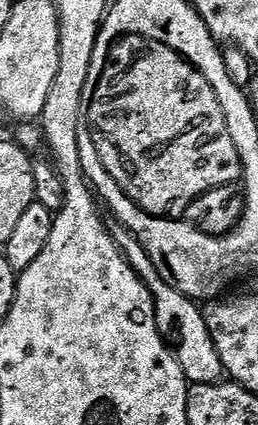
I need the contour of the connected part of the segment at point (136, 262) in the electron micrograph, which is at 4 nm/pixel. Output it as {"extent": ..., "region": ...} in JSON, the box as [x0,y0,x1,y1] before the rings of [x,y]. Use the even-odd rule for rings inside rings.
{"extent":[113,224,224,385],"region":[[[125,224],[113,226],[114,242],[120,247],[120,251],[128,259],[128,263],[140,275],[140,279],[148,287],[148,291],[154,297],[156,307],[156,323],[162,336],[174,350],[174,358],[180,363],[180,371],[184,371],[187,382],[190,385],[217,385],[223,380],[224,370],[220,363],[220,355],[216,355],[216,347],[212,343],[212,335],[208,335],[208,323],[205,312],[200,308],[199,302],[193,301],[188,295],[176,291],[156,271],[156,263],[148,255],[145,244],[134,238]]]}

